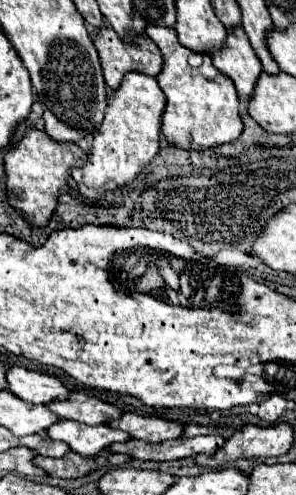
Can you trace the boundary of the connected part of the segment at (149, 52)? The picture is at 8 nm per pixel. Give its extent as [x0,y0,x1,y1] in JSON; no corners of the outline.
[94,27,162,91]

